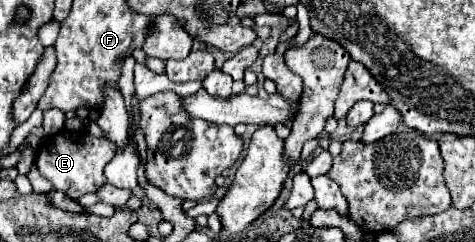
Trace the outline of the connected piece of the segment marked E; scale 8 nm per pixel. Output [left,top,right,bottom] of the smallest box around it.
[36,132,116,200]

